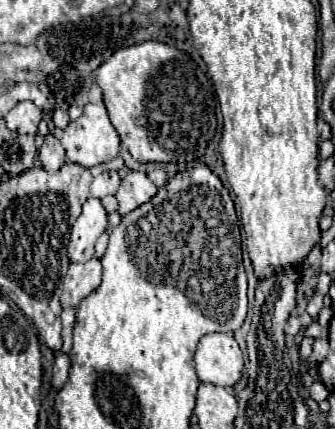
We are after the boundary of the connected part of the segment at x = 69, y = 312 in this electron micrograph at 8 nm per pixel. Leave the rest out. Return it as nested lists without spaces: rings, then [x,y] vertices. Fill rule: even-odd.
[[[63,308],[63,314],[61,314],[61,322],[63,322],[63,348],[61,352],[57,352],[55,356],[59,354],[65,354],[71,350],[73,342],[71,342],[71,336],[73,336],[73,324],[75,324],[75,314],[77,314],[77,308]]]

